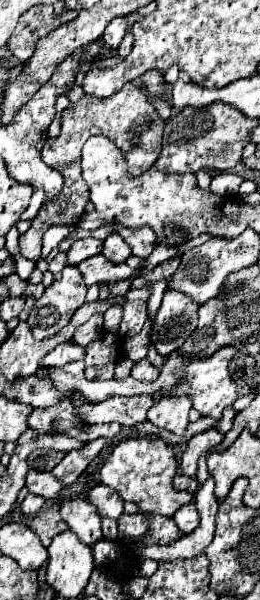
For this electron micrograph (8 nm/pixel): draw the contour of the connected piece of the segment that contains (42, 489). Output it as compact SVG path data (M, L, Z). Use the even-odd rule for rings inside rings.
M29 470L27 472L27 488L31 494L43 496L43 498L55 498L63 484L57 482L57 478L51 472L39 472L39 470Z

